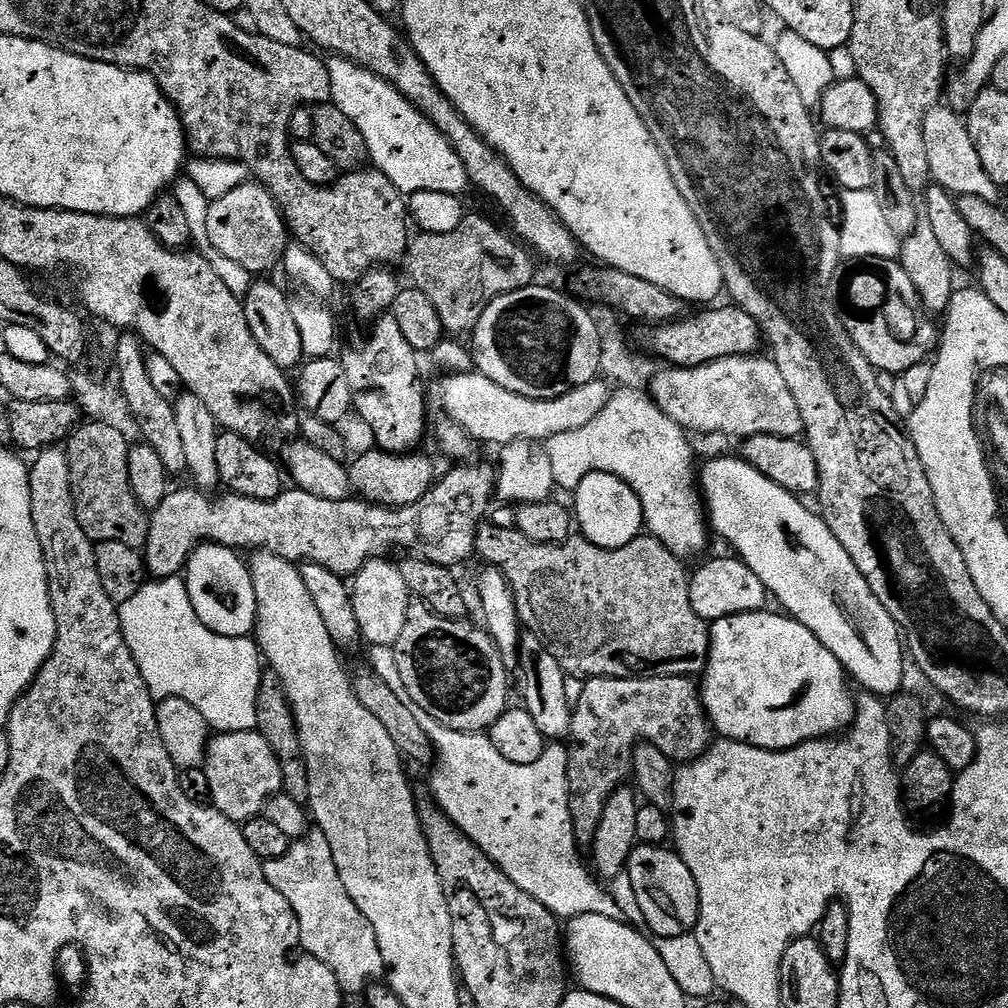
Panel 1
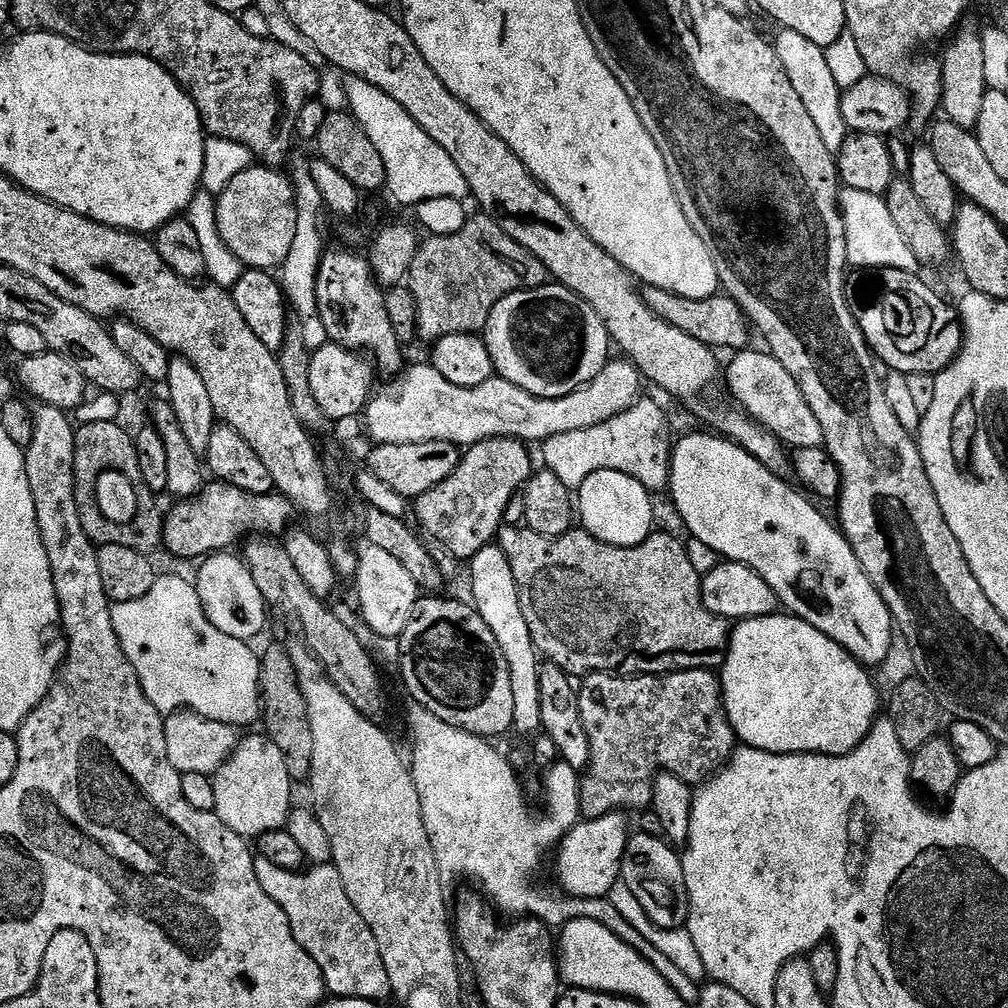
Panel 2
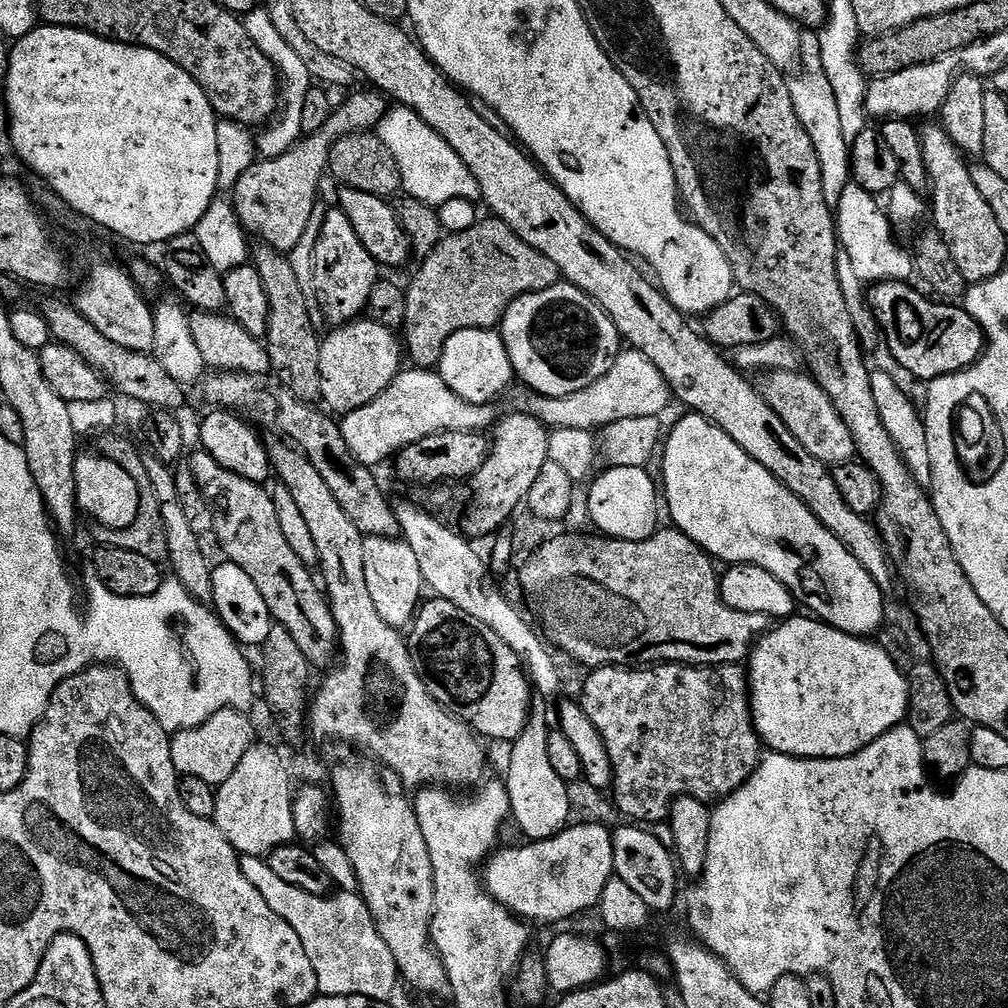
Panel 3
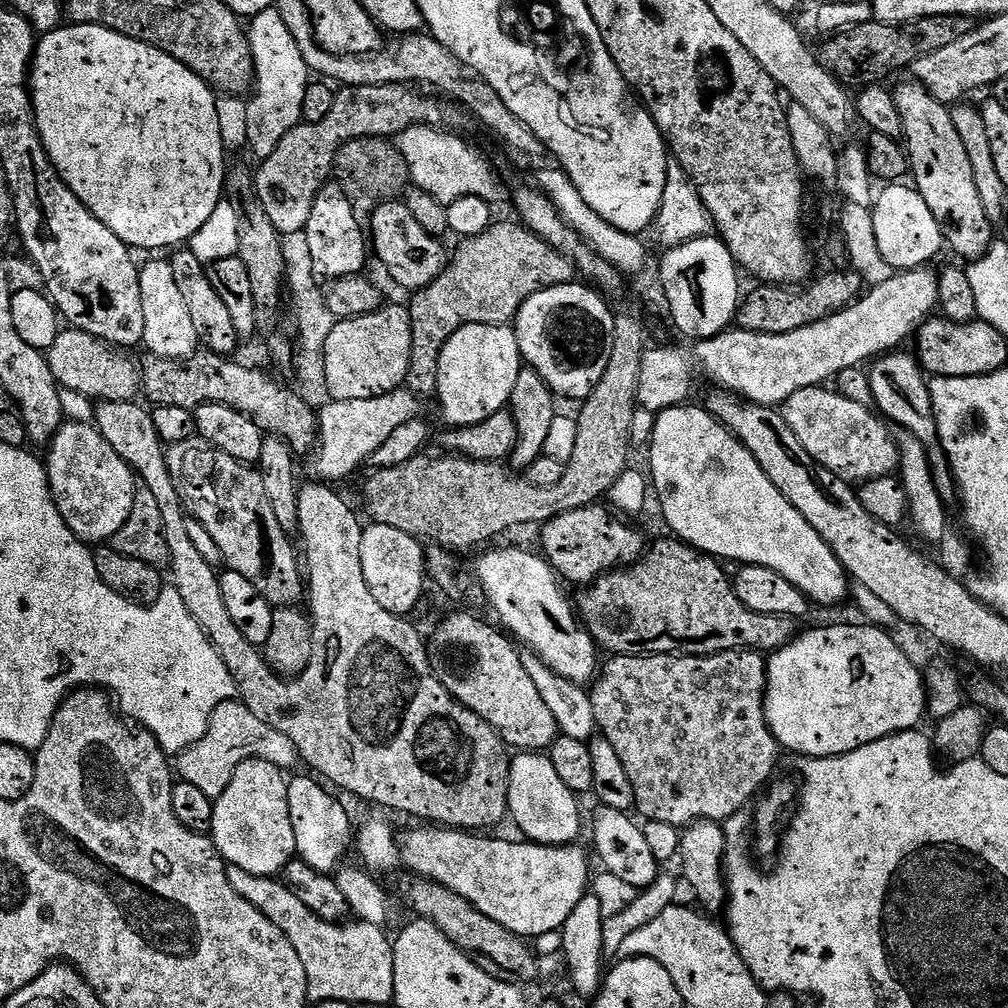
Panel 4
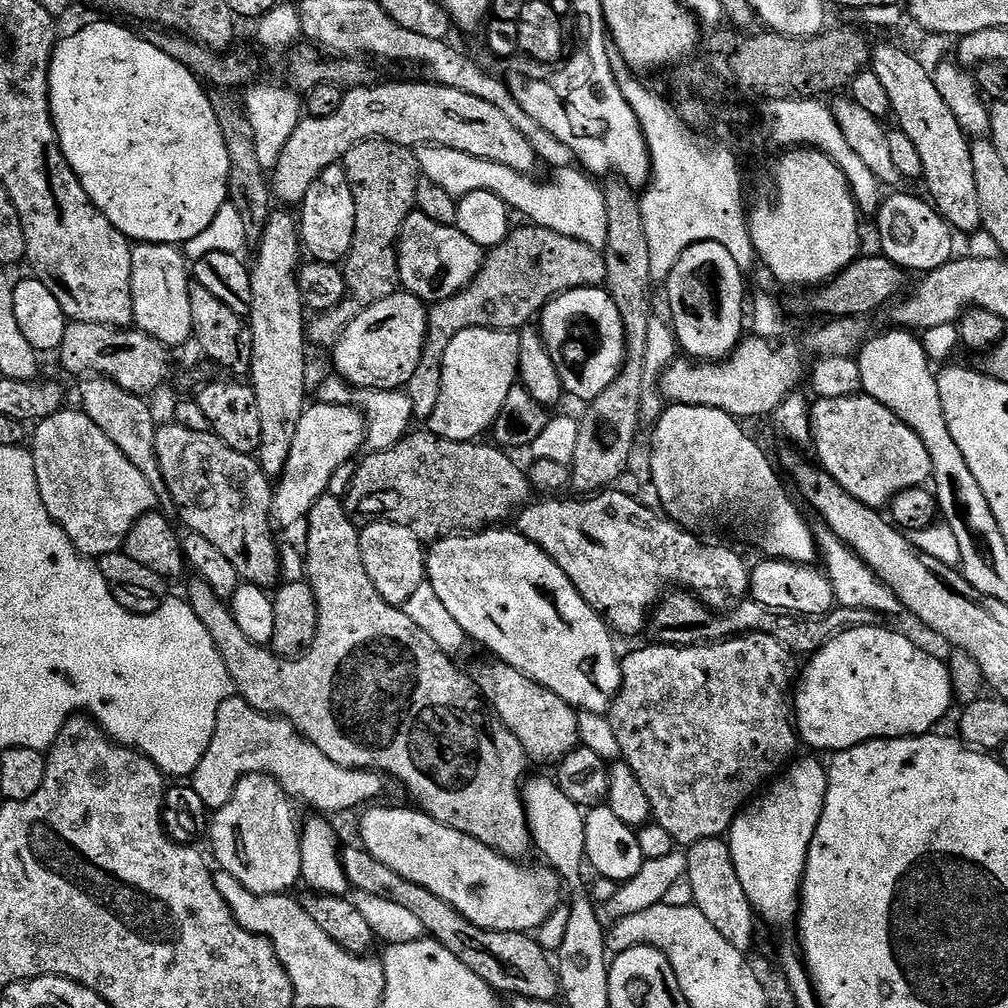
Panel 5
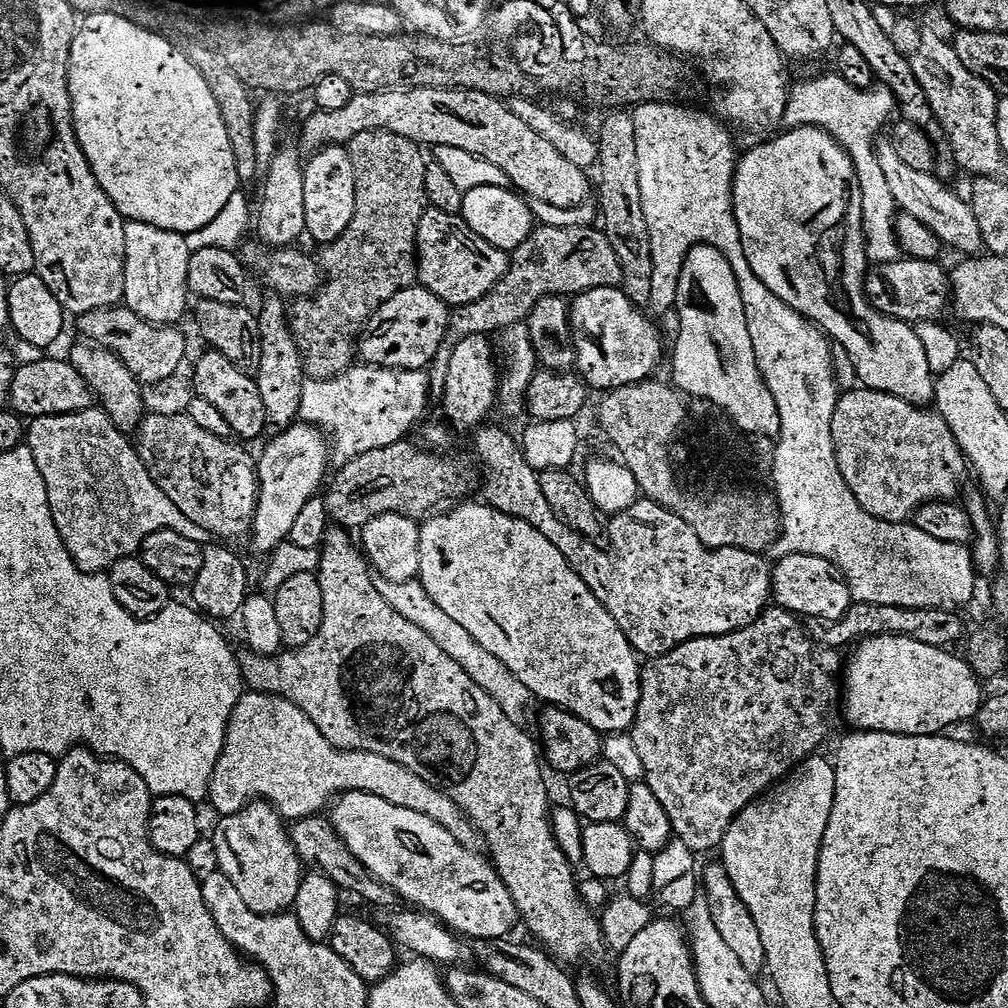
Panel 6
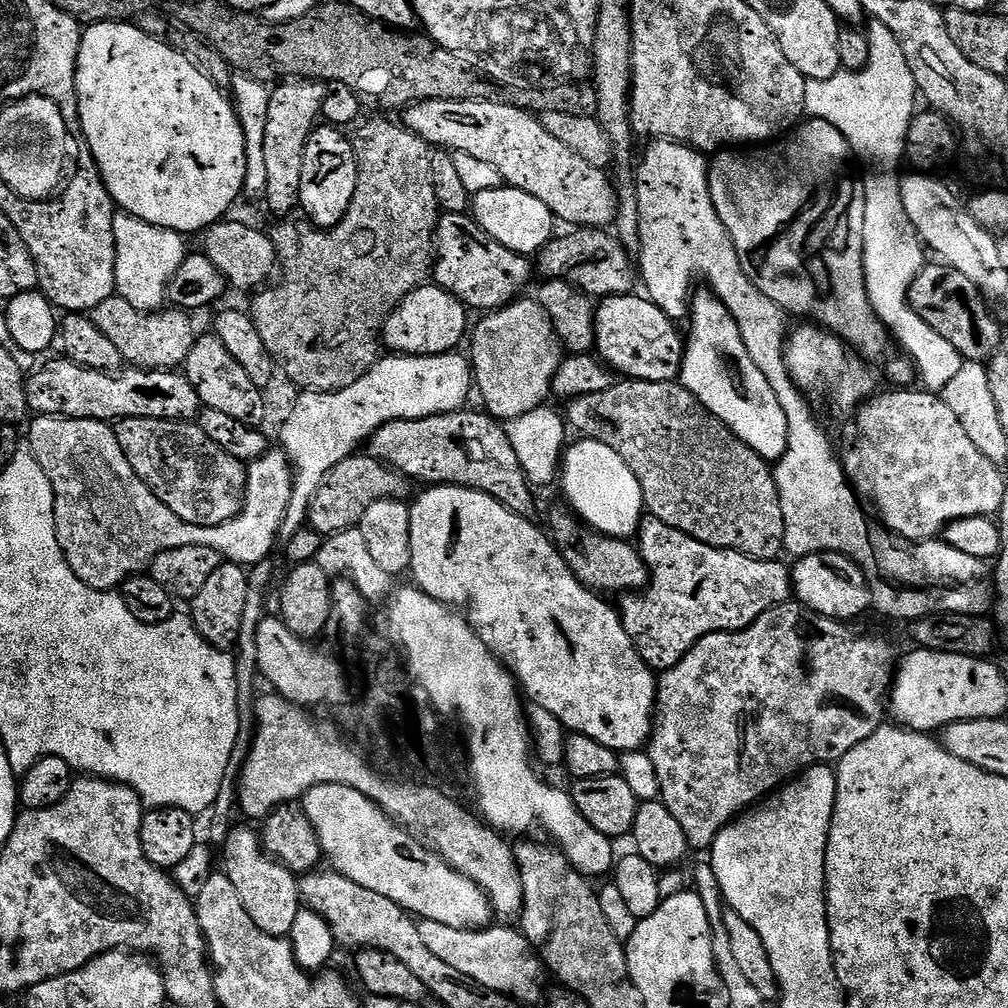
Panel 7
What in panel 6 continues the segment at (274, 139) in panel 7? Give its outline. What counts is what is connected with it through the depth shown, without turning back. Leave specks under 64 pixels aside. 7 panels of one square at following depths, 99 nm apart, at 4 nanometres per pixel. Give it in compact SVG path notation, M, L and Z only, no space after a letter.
M281 143L274 154L274 162L270 162L270 170L263 173L264 185L260 188L260 205L254 208L254 236L265 249L277 250L280 248L291 248L299 245L306 236L306 186L304 185L304 165L300 160L301 149L295 143Z

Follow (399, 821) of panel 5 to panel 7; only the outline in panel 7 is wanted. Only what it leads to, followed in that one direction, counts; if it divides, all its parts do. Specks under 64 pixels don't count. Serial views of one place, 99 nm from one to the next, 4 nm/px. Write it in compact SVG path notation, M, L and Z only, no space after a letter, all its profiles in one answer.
M323 784L322 786L314 786L302 797L302 807L306 818L310 818L310 826L314 826L316 837L320 843L321 853L326 857L335 871L340 872L343 876L349 876L354 882L358 882L358 886L366 886L366 890L374 890L377 894L383 894L384 897L390 898L390 902L394 902L398 906L402 906L405 912L420 920L429 920L430 922L442 922L442 926L454 926L455 928L486 928L493 923L494 913L492 903L488 900L488 896L479 886L470 878L466 878L466 874L462 874L458 870L454 870L449 864L443 860L440 855L433 852L424 844L419 844L413 836L405 828L395 824L390 817L374 802L370 802L370 798L366 798L366 794L358 794L358 790L350 790L350 786L338 786L337 784Z

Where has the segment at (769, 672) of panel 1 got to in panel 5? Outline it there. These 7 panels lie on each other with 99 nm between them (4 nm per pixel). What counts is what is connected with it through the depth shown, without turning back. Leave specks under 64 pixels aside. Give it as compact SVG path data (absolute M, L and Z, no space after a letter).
M884 627L848 628L807 657L808 665L803 665L794 688L794 727L799 739L817 748L812 749L817 753L845 752L868 740L929 735L954 704L947 663L919 648L910 637Z

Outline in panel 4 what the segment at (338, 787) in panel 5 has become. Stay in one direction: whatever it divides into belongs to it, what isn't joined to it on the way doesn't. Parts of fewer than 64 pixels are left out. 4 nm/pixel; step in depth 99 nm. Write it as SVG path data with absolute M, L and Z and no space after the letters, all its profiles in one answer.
M233 698L217 706L208 720L206 734L202 734L194 746L175 757L174 768L180 780L190 782L190 786L202 790L202 794L215 798L226 790L226 786L230 786L234 770L238 770L244 760L265 760L274 762L274 766L279 768L291 770L298 764L298 753L294 742L290 742L286 734L278 734L274 726L262 722L262 718L254 718L245 704Z

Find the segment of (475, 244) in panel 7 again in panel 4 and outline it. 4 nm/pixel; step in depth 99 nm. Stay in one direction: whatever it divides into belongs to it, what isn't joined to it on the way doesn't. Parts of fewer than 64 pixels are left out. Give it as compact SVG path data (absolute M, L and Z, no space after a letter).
M399 199L389 200L386 204L379 204L376 211L370 217L370 248L378 259L384 263L384 268L388 271L388 276L400 288L409 288L409 293L415 294L421 288L430 286L432 282L440 274L450 259L449 249L444 249L437 237L426 234L426 230L422 230L421 224L414 219L414 214L410 214L410 210L406 210L406 206Z

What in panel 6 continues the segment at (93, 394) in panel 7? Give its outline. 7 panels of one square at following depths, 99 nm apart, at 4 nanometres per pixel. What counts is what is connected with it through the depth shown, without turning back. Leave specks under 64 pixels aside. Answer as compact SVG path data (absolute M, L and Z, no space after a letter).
M45 358L42 362L19 365L13 371L8 404L17 416L34 421L43 416L65 416L85 412L93 407L94 397L86 382L82 382L82 374L78 374L78 370L74 370L74 366L68 363L67 359Z

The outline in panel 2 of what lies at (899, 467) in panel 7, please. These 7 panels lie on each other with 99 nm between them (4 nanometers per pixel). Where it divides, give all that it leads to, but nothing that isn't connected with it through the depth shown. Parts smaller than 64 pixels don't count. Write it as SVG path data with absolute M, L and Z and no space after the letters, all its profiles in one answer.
M741 350L731 357L732 365L727 365L726 380L732 391L731 399L743 408L753 420L757 420L766 430L770 430L789 449L819 448L823 445L822 426L818 426L818 418L814 418L814 410L802 398L802 390L798 390L798 382L790 378L790 370L782 366L767 351L752 352Z

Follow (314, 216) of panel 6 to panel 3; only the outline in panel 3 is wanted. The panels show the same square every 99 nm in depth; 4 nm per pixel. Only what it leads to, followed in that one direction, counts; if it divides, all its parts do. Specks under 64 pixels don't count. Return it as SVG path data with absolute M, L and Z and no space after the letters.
M329 207L317 245L314 246L313 274L310 281L310 288L316 291L314 304L318 312L320 307L321 314L332 326L352 323L367 309L370 294L381 278L381 265L376 263L370 250L362 246L358 234L354 234L354 226L350 226L350 218L346 218L340 207Z

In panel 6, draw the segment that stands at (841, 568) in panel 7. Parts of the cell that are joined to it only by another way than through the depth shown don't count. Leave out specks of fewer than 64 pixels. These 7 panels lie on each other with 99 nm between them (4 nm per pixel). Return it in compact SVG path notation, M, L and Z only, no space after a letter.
M794 553L775 561L772 568L772 595L775 607L785 608L797 618L813 620L837 620L850 610L854 603L850 586L844 576L830 562L810 554Z

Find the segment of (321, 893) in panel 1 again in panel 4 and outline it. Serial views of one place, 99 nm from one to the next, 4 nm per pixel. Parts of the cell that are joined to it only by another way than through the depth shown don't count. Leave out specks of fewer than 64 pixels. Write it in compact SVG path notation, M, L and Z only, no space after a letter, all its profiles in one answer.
M229 867L228 877L234 890L242 894L255 908L262 910L286 938L290 938L290 946L298 950L298 958L302 958L302 966L306 966L306 978L308 979L308 999L317 1005L323 1006L326 1002L346 1002L349 1006L356 1004L388 1004L394 1001L394 954L392 953L393 941L388 940L387 931L373 924L367 924L365 920L355 922L341 922L331 924L318 918L302 901L294 898L290 890L279 879L270 876L255 876L248 874L241 868Z

